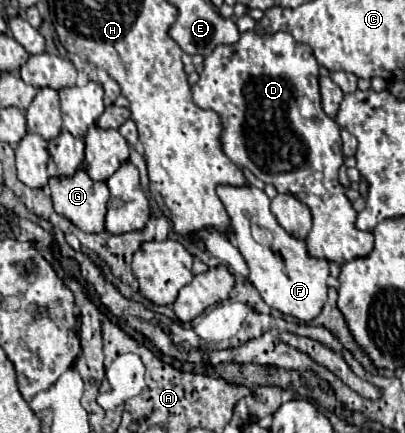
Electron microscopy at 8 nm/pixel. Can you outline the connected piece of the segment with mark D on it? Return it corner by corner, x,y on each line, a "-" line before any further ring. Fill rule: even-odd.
244,32
236,44
218,44
214,52
204,58
204,70
200,74
200,80
192,88
192,94
196,106
220,114
220,144
224,154
234,164
248,168
256,178
260,178
264,184
272,184
278,192
294,194
300,202
304,202
310,208
314,222
310,234
306,236
306,242
312,256
344,264
352,258
360,258
372,252
374,234
356,228
358,212
352,208
352,202
346,196
346,188
338,180
338,170
344,164
340,148
340,126
332,118
328,118
320,106
318,62
310,46
294,42
294,38
284,32
276,32
272,36
-
300,98
308,98
314,104
318,112
316,118
304,118
300,114

